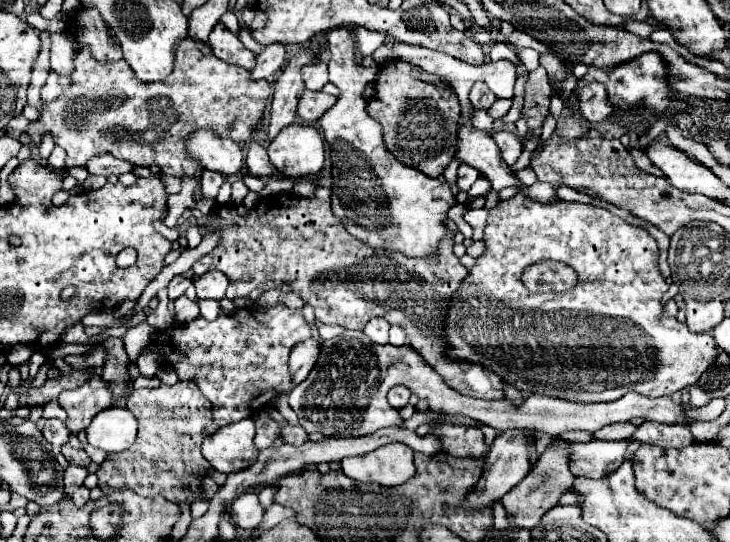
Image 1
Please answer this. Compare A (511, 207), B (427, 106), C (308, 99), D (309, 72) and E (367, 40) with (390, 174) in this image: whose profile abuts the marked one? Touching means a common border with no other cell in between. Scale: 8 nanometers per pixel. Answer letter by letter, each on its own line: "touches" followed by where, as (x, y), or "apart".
A: apart
B: touches (404, 162)
C: touches (325, 111)
D: touches (327, 69)
E: touches (356, 42)

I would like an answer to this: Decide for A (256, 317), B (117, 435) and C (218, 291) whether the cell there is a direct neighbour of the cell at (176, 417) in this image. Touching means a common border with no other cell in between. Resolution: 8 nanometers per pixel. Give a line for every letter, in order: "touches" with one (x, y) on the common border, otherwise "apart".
A: touches (205, 396)
B: touches (136, 431)
C: apart

